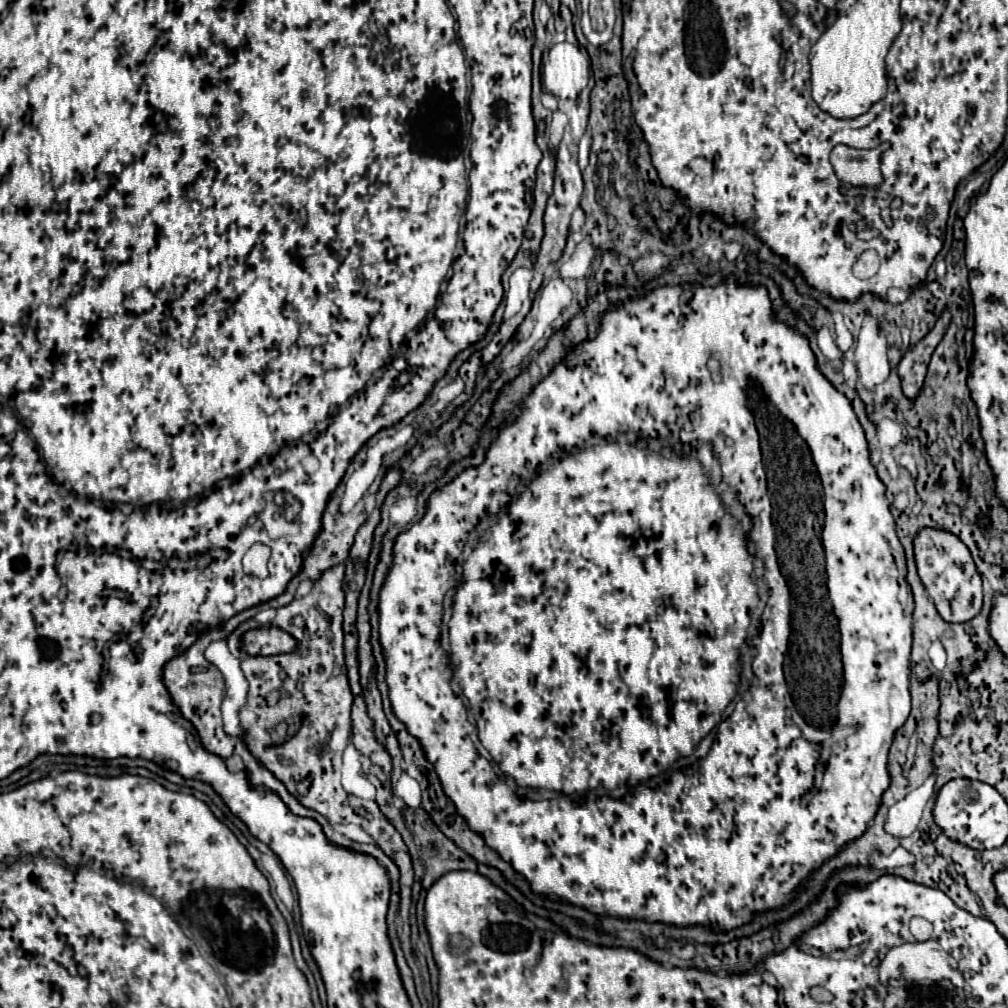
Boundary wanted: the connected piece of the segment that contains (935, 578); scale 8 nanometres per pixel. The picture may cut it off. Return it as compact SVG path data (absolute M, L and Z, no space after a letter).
M938 528L918 530L914 538L914 560L918 576L942 620L966 622L980 612L983 605L982 580L970 556L970 550L956 534Z

